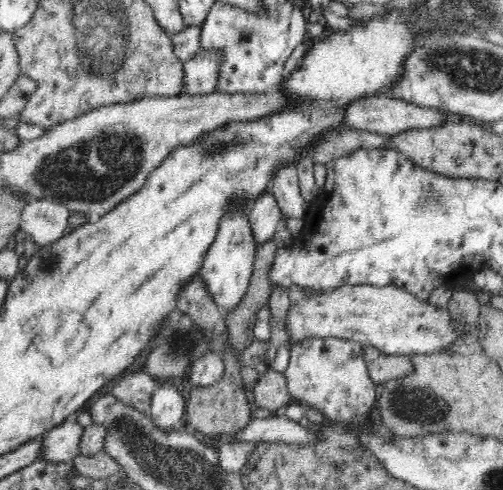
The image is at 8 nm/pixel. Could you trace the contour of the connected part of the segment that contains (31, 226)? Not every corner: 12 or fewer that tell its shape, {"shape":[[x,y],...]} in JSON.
{"shape":[[53,199],[28,200],[20,230],[51,244],[69,210]]}

